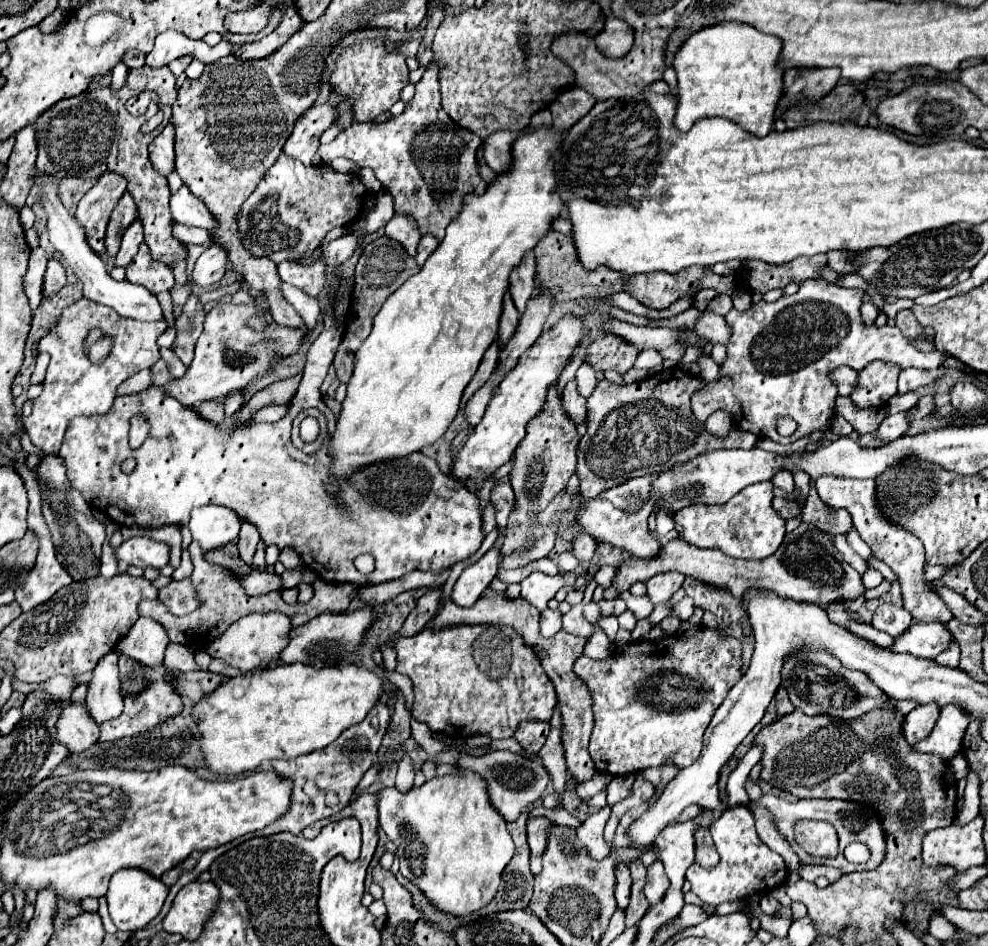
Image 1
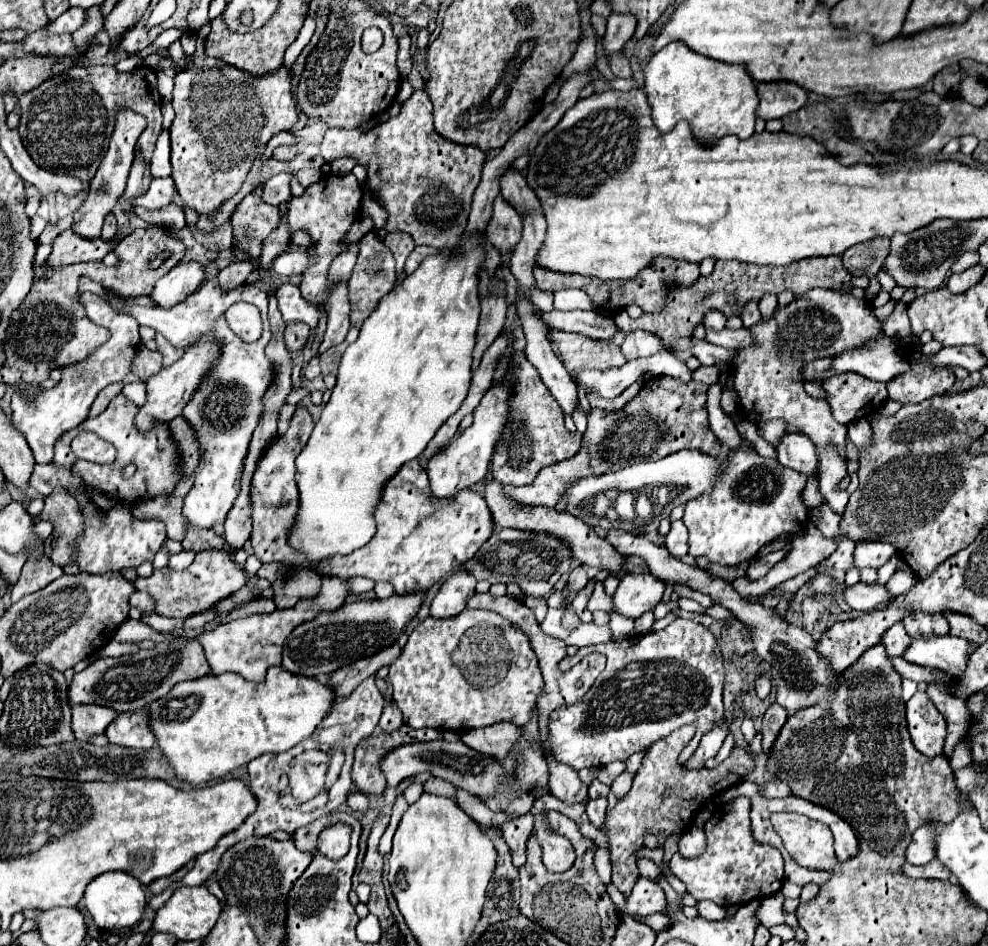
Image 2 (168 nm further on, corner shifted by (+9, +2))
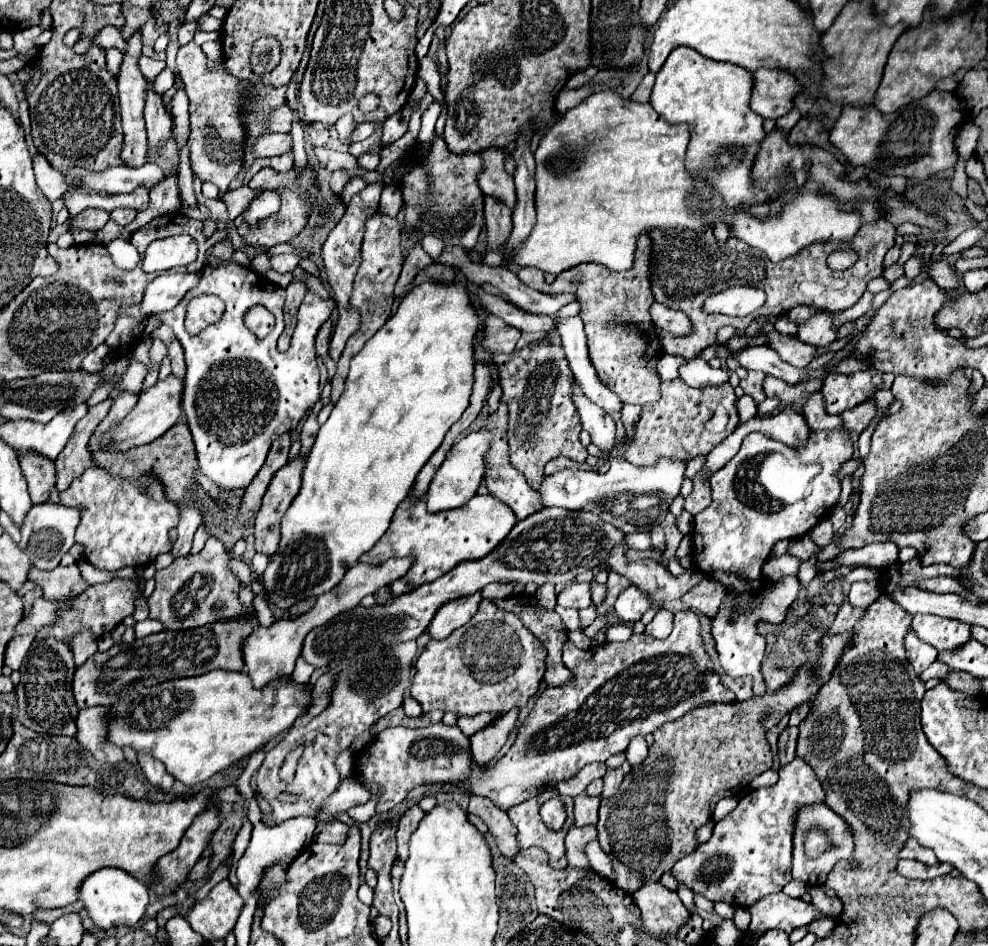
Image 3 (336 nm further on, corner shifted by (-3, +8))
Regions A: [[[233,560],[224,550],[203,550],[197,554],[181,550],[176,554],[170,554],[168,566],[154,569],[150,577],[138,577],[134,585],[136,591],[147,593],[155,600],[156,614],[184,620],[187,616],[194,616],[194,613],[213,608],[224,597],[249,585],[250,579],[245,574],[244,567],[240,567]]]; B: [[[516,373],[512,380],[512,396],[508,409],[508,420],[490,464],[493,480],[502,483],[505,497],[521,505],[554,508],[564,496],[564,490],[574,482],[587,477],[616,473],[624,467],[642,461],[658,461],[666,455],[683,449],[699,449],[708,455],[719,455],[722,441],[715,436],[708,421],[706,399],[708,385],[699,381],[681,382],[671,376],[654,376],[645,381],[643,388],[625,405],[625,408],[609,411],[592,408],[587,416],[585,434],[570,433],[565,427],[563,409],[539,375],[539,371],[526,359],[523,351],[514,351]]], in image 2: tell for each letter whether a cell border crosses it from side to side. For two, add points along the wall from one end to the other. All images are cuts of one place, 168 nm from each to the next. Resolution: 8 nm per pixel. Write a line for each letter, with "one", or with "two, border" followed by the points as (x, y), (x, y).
A: two, border (195, 554), (193, 559), (184, 568), (174, 569), (167, 566)
B: two, border (582, 434), (577, 452), (543, 467), (529, 484), (502, 486)

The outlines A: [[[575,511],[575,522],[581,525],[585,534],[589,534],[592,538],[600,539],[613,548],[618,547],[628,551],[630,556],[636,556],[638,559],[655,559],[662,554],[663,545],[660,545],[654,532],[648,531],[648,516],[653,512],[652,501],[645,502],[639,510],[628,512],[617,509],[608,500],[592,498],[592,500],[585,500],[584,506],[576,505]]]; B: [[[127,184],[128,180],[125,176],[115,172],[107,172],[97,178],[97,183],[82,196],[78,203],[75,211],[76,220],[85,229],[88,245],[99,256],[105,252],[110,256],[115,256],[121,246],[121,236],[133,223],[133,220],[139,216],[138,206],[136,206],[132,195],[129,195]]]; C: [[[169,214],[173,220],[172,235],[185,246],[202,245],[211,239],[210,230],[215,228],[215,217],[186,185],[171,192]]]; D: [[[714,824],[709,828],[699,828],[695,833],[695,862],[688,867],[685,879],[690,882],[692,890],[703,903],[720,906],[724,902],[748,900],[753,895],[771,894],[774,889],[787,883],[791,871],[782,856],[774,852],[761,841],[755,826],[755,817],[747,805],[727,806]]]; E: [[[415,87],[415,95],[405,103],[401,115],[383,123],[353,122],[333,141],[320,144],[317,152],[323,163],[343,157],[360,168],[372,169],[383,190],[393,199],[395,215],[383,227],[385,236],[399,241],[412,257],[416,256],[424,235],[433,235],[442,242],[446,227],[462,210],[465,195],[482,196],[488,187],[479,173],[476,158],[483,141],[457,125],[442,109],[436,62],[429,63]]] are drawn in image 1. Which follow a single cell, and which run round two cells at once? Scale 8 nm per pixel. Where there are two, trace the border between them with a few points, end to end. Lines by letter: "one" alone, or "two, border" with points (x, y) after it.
A: one
B: two, border (127, 192), (118, 200), (109, 216), (104, 235), (106, 251)
C: two, border (173, 222), (201, 226), (209, 230)
D: two, border (709, 828), (710, 836), (718, 854), (718, 861), (712, 867), (703, 867), (694, 862)
E: two, border (395, 214), (405, 214), (410, 217), (422, 236)

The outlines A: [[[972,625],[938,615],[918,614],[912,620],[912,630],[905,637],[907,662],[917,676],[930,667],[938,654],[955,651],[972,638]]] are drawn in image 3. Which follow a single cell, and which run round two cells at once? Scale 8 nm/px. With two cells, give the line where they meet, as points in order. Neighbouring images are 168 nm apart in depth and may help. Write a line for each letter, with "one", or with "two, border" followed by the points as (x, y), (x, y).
A: two, border (912, 629), (925, 642), (938, 653)

